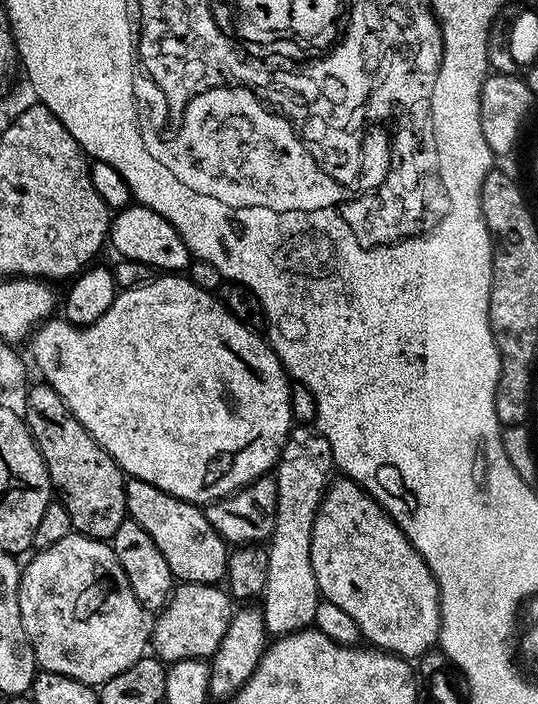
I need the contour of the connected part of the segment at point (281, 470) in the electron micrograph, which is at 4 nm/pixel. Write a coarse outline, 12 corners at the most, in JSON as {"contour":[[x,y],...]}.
{"contour":[[293,427],[274,469],[274,530],[260,606],[269,635],[309,627],[310,563],[333,452]]}

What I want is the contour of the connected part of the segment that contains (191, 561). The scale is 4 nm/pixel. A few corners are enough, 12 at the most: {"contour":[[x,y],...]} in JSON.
{"contour":[[129,479],[128,516],[177,581],[221,583],[230,548],[203,507]]}

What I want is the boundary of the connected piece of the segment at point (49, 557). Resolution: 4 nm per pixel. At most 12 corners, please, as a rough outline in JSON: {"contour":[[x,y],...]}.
{"contour":[[73,534],[20,573],[37,665],[99,686],[150,628],[111,543]]}

